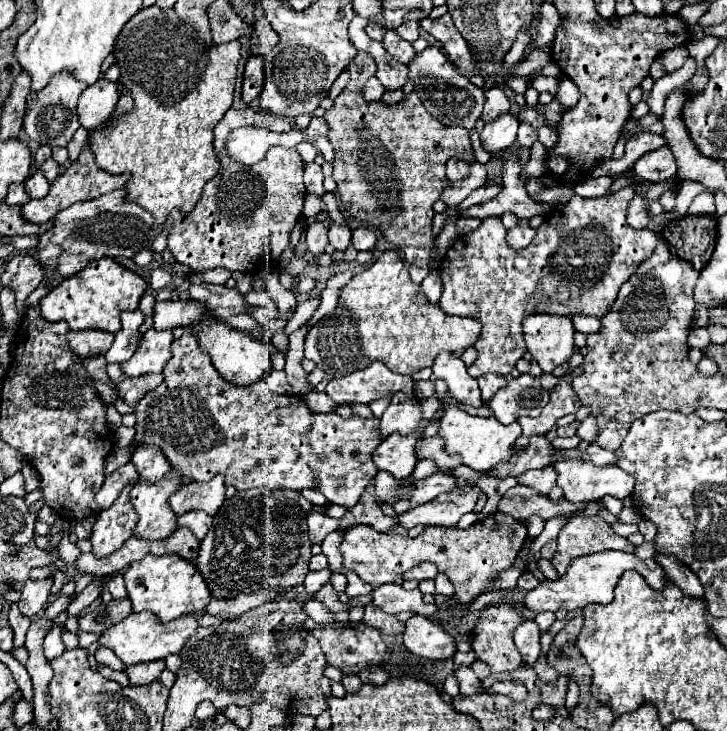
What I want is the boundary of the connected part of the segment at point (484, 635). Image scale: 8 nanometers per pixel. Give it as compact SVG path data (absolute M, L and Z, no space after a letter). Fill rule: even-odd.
M501 603L501 605L489 605L481 611L479 619L473 625L471 633L471 647L477 653L477 659L485 661L491 667L491 673L501 673L501 671L513 671L521 665L521 655L517 653L517 647L513 643L513 629L527 621L513 603Z

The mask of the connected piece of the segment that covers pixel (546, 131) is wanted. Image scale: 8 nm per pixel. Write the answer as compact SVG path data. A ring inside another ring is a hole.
M543 125L539 127L539 141L545 145L545 147L553 147L557 143L557 133L553 127L549 125Z

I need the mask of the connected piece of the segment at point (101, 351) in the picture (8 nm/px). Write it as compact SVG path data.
M67 331L67 343L79 357L105 355L113 343L113 335L105 331Z

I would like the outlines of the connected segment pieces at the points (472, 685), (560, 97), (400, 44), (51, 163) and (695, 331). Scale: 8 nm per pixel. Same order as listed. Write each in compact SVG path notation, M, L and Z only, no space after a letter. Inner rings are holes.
M461 665L455 669L455 677L459 681L461 687L461 695L475 695L481 691L481 681L477 679L477 675L473 673L473 669L469 665Z
M567 75L559 77L559 87L557 87L557 95L555 99L565 107L571 109L577 105L577 99L580 98L580 93L577 91L577 85Z
M383 27L383 47L393 59L397 59L403 65L409 65L409 61L415 59L417 55L417 51L409 41L401 39L401 35L397 35L395 29L387 29L387 27Z
M51 157L51 159L47 159L47 161L43 161L43 163L41 163L39 171L41 171L49 181L53 181L53 179L59 175L59 163Z
M694 327L688 335L687 344L690 348L704 351L710 344L710 336L705 327Z

